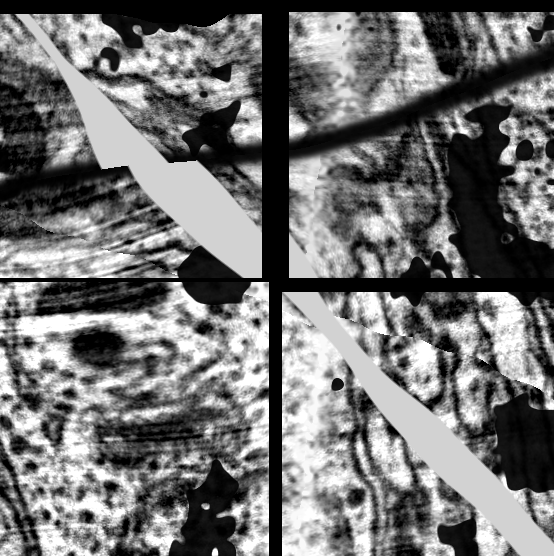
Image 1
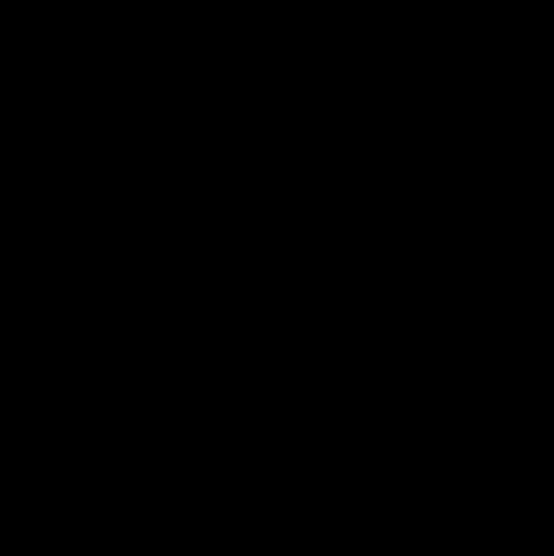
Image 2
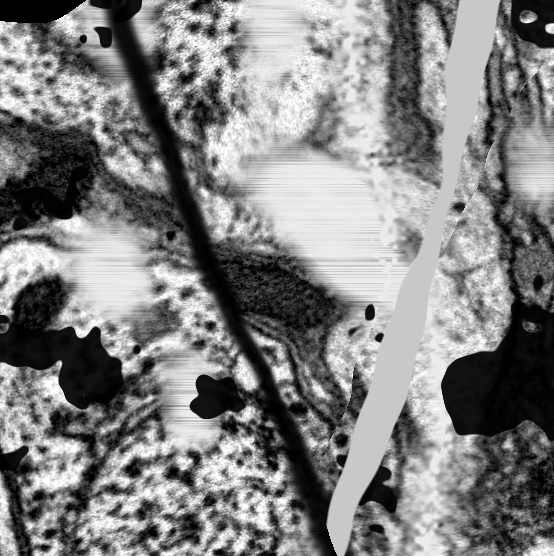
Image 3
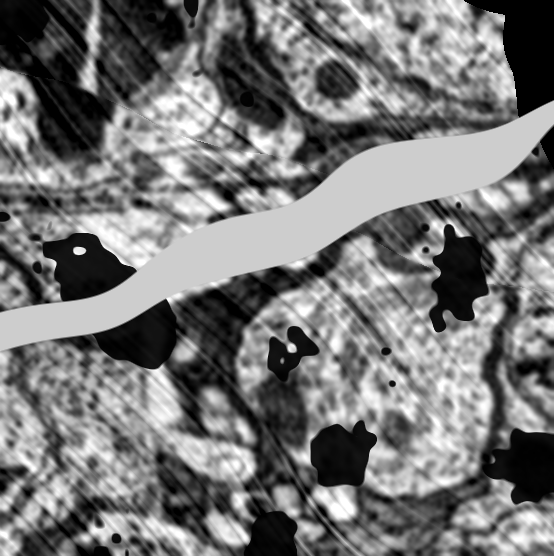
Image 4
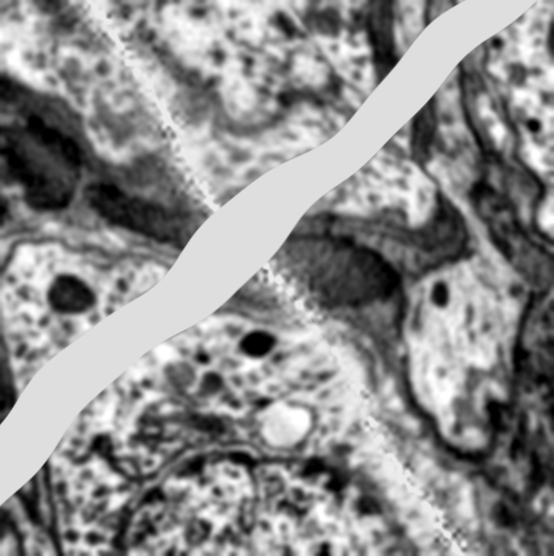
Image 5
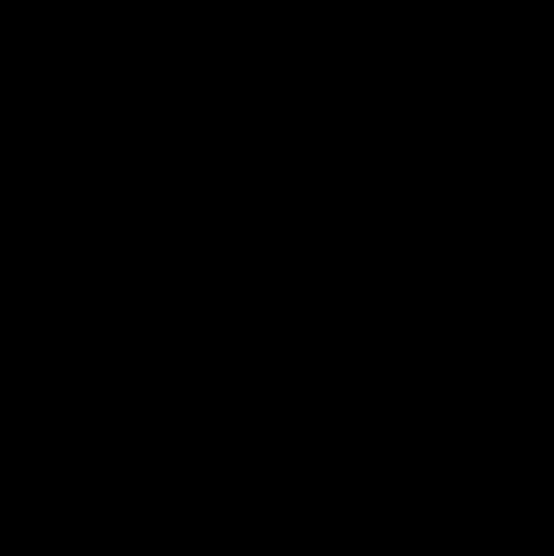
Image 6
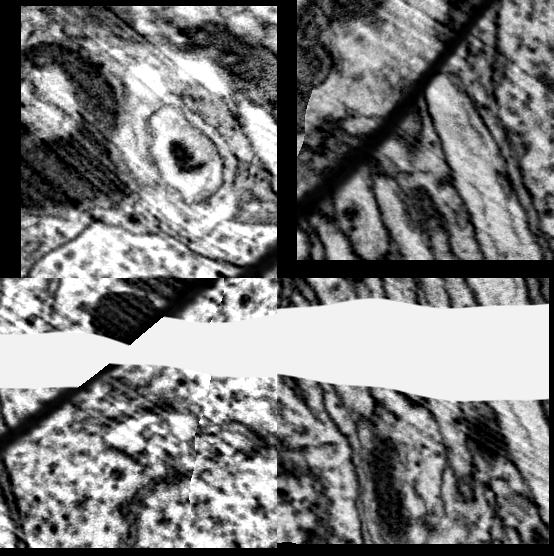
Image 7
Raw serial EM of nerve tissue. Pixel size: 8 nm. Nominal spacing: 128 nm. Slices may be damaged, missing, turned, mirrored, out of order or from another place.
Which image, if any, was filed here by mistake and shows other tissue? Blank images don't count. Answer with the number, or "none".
4

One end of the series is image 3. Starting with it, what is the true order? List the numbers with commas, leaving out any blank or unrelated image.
3, 5, 1, 7

